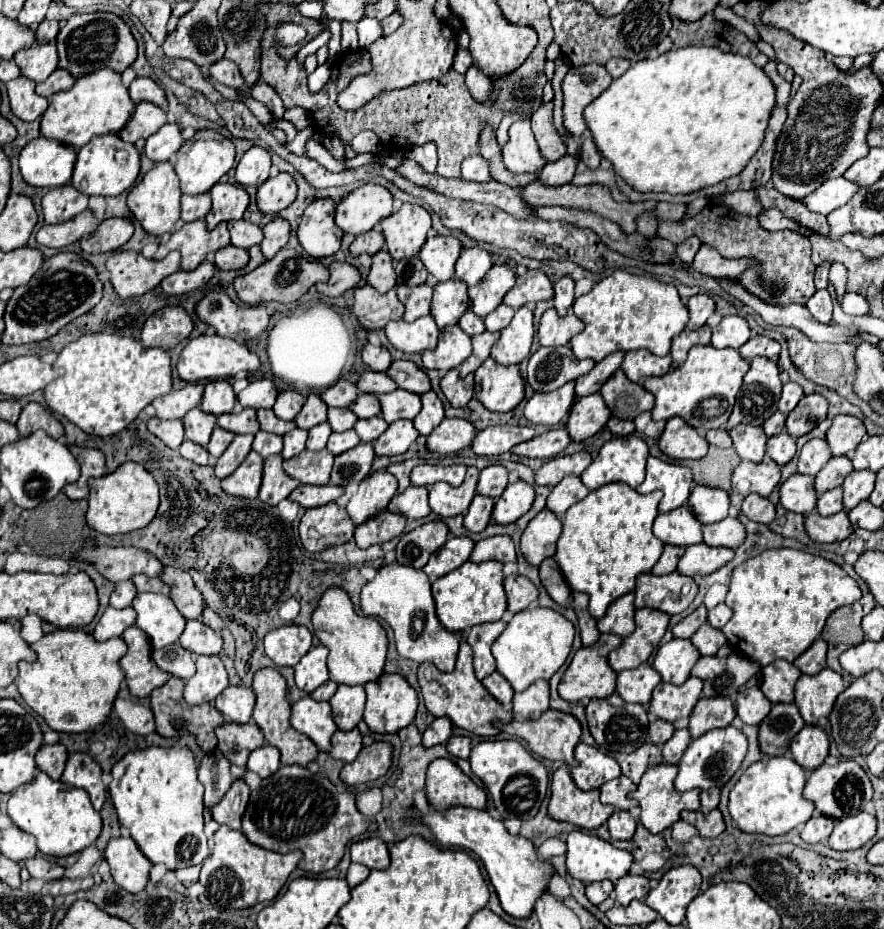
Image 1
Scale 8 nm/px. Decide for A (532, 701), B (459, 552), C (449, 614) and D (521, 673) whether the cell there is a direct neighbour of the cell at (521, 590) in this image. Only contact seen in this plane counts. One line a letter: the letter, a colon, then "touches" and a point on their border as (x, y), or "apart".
A: apart
B: apart
C: touches (505, 593)
D: touches (524, 609)

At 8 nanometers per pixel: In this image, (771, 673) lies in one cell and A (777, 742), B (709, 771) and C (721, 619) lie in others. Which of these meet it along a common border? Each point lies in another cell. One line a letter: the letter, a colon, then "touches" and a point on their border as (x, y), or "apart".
A: touches (782, 702)
B: apart
C: apart

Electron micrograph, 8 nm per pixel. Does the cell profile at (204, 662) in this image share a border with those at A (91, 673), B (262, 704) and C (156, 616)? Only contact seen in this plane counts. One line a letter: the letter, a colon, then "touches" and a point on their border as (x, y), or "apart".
A: apart
B: apart
C: apart

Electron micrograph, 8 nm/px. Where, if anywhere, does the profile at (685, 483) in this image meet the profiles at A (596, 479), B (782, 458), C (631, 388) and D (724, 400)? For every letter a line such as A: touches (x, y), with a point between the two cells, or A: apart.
A: touches (645, 472)
B: apart
C: apart
D: apart

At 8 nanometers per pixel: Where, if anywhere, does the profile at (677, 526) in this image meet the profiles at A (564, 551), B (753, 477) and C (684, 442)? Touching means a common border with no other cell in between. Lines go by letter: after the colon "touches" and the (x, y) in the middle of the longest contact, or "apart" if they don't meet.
A: touches (654, 532)
B: apart
C: apart

